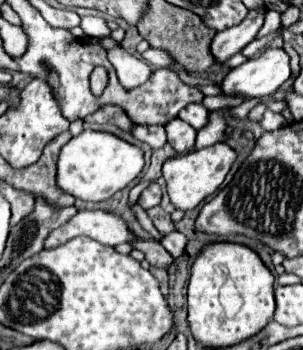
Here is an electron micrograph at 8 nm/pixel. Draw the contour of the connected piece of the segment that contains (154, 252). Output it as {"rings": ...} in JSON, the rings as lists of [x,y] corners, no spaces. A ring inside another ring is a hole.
{"rings":[[[140,238],[140,240],[134,242],[134,248],[136,248],[136,250],[142,250],[142,252],[146,254],[146,260],[148,260],[152,266],[156,266],[156,268],[168,270],[170,264],[174,262],[174,258],[168,256],[168,252],[164,250],[164,246],[162,246],[160,242],[152,242],[152,240],[142,240],[142,238]]]}

